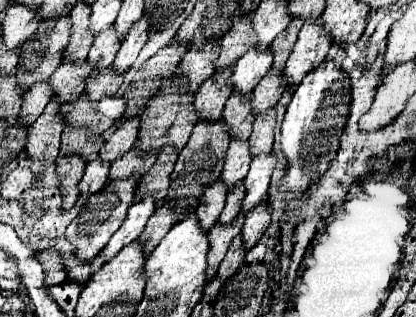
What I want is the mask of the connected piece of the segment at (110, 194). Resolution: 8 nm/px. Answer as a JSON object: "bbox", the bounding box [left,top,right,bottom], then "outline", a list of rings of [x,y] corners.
{"bbox":[66,180,136,262],"outline":[[[118,180],[114,184],[106,184],[98,194],[90,196],[80,214],[68,224],[66,240],[74,246],[74,256],[78,262],[88,262],[96,258],[96,254],[106,246],[110,236],[120,228],[122,220],[126,218],[126,210],[132,206],[136,194],[136,182],[132,180]]]}

